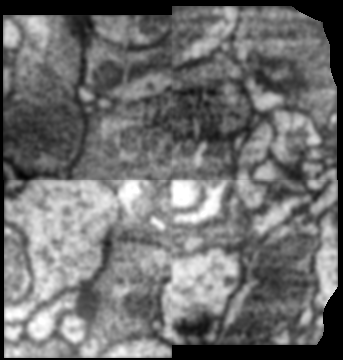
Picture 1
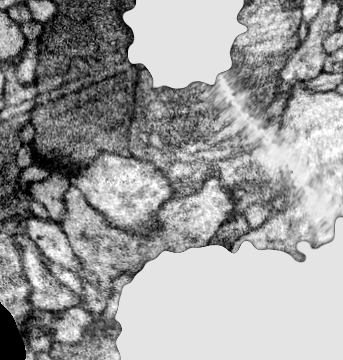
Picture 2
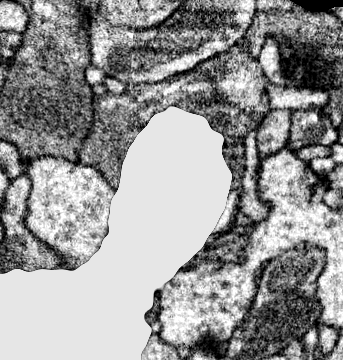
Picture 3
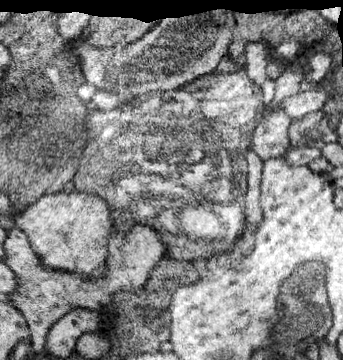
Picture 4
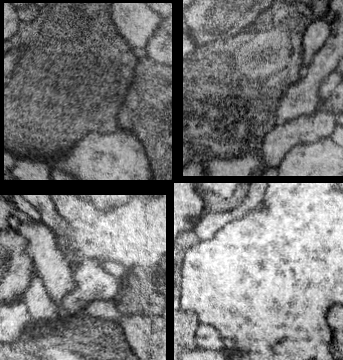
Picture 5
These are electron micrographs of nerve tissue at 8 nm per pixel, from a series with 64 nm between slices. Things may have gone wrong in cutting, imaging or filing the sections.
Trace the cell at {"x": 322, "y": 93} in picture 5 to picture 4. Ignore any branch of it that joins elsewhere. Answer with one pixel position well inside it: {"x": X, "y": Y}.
{"x": 303, "y": 103}

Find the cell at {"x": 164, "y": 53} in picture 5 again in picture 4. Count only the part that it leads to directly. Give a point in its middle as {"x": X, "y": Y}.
{"x": 104, "y": 99}

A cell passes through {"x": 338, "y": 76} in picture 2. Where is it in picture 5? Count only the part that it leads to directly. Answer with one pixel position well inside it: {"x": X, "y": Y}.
{"x": 282, "y": 139}

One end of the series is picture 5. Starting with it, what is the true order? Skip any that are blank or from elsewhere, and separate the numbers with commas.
5, 2, 4, 3, 1

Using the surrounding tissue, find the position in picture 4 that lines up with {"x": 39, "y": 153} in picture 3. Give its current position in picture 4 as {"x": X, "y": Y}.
{"x": 33, "y": 199}

